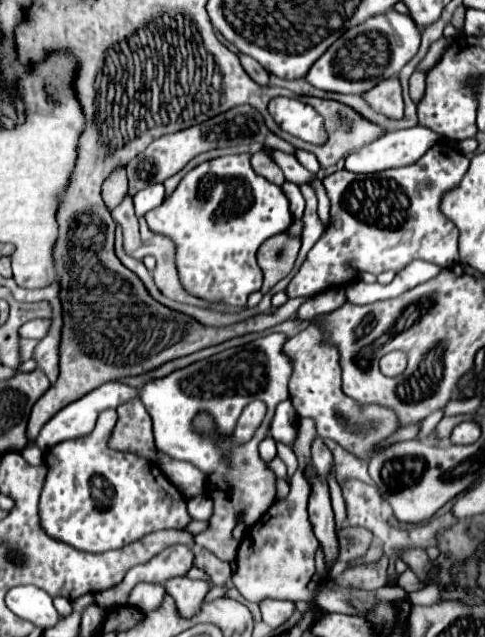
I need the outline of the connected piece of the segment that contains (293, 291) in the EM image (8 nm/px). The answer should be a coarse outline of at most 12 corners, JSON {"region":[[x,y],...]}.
{"region":[[469,160],[323,178],[331,218],[289,298],[459,262],[439,202]]}

